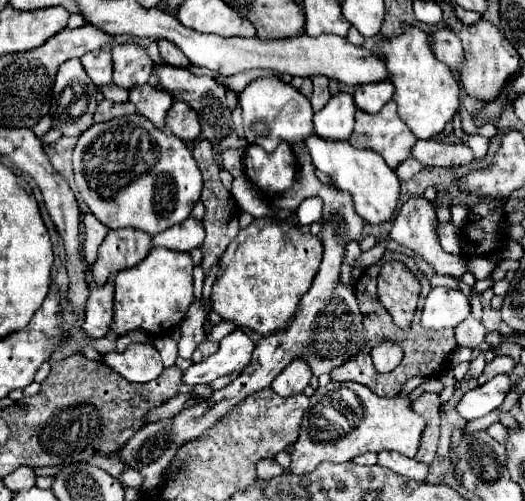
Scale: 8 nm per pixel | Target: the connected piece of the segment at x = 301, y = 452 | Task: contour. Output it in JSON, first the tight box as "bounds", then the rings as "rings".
{"bounds":[289,382,425,474],"rings":[[[329,382],[317,388],[309,400],[309,408],[301,420],[299,440],[291,454],[289,472],[293,474],[313,472],[321,462],[349,462],[365,452],[395,450],[413,458],[419,450],[425,420],[411,410],[409,396],[383,398],[357,382]]]}

